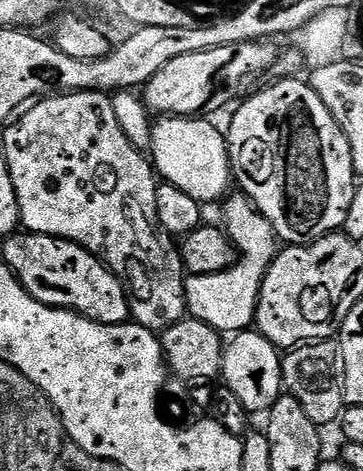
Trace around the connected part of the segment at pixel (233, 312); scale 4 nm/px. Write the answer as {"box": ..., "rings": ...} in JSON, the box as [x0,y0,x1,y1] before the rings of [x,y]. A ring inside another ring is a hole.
{"box":[185,196,279,336],"rings":[[[244,196],[224,199],[227,231],[239,257],[234,265],[214,274],[189,274],[185,280],[185,309],[192,317],[203,320],[225,336],[250,329],[257,316],[257,301],[265,273],[279,253],[279,239],[273,225]]]}

